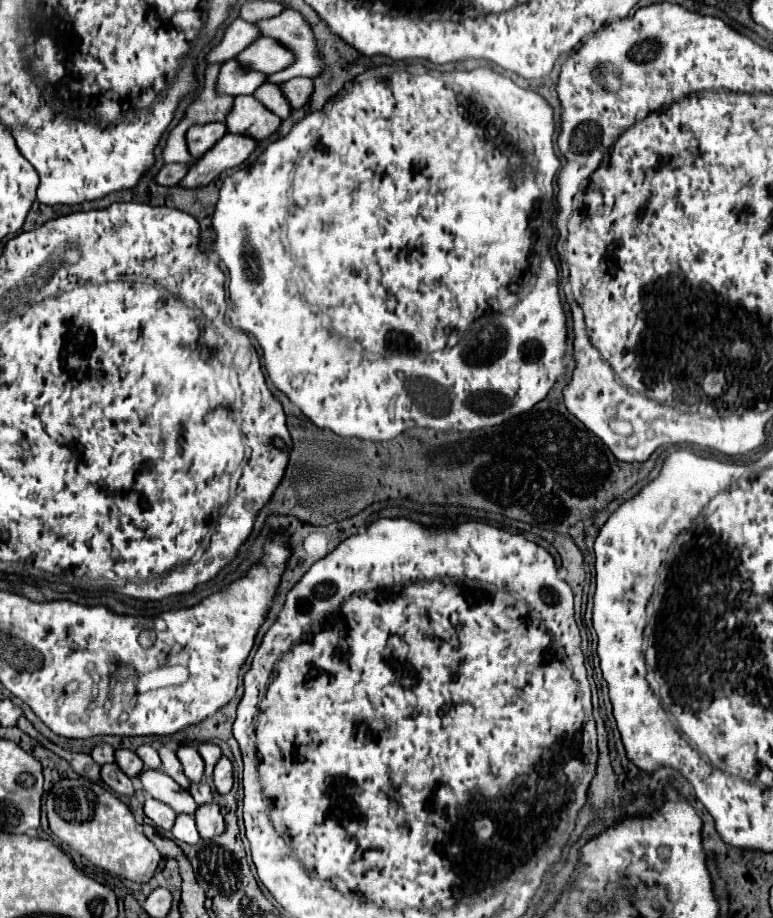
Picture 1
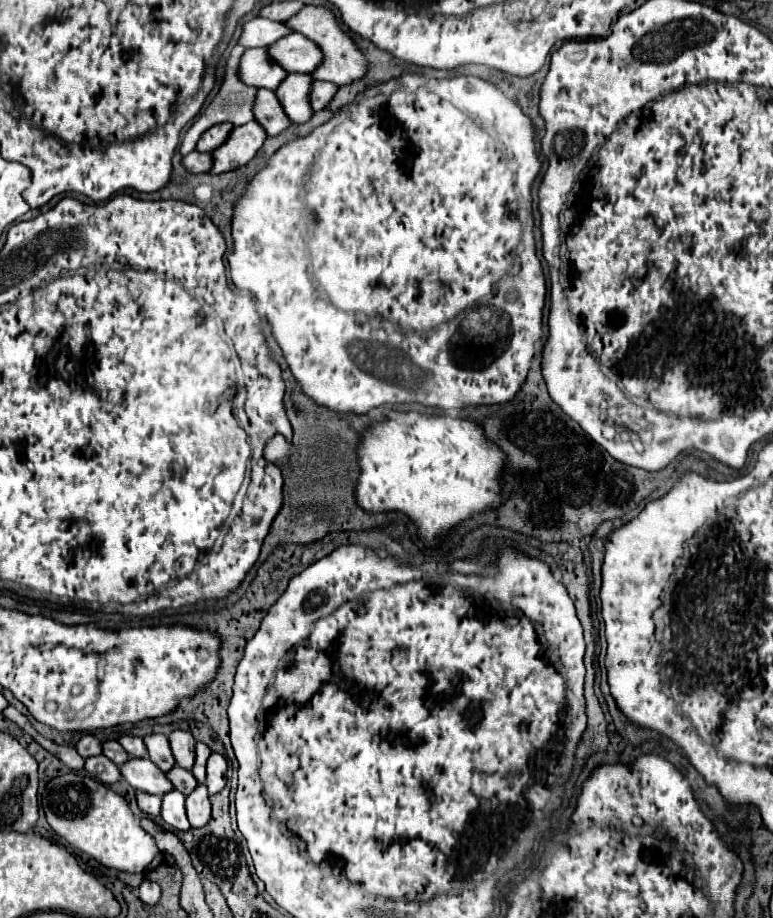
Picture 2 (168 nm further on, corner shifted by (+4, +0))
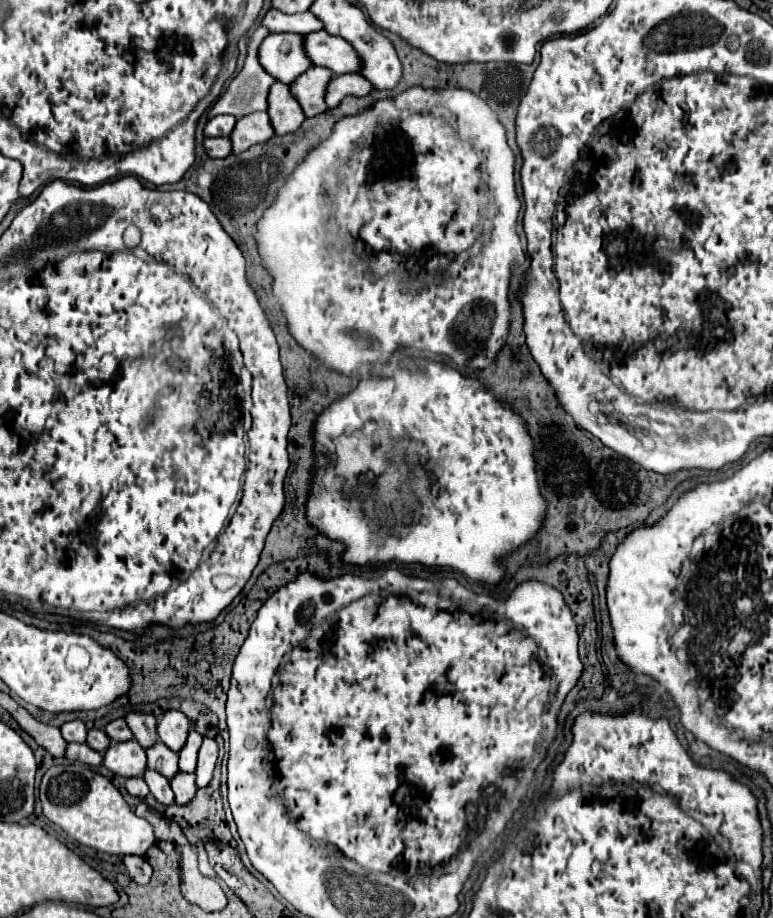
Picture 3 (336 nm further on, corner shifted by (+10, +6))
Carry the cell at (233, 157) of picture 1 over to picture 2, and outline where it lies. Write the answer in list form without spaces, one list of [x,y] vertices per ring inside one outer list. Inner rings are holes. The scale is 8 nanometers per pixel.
[[[256,121],[234,127],[228,139],[216,151],[212,151],[212,169],[208,173],[220,175],[246,165],[262,147],[264,139],[266,133]]]

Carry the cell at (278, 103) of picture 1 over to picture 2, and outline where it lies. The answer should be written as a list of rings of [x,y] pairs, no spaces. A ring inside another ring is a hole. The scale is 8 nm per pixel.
[[[288,75],[280,87],[276,89],[276,97],[286,111],[286,115],[292,119],[292,123],[304,123],[308,121],[308,115],[312,115],[312,109],[308,107],[308,87],[312,83],[310,75]]]

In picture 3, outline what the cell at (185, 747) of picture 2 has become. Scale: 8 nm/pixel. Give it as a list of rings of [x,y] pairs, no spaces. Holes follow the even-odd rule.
[[[170,709],[170,711],[166,711],[166,713],[162,715],[162,719],[158,721],[160,741],[166,743],[172,751],[182,749],[182,745],[186,743],[188,731],[190,731],[190,721],[188,721],[188,717],[186,717],[182,711]]]

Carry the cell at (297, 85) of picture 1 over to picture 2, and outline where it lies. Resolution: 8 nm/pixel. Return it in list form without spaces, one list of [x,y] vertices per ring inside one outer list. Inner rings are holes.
[[[326,81],[312,83],[310,85],[310,93],[308,93],[310,107],[314,111],[318,111],[320,107],[326,107],[328,105],[328,99],[332,99],[334,93],[336,93],[336,85],[334,83],[326,83]]]

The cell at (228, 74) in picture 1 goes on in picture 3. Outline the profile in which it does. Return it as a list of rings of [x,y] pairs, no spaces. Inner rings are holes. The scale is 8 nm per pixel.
[[[270,33],[260,45],[262,67],[282,83],[294,83],[314,63],[304,51],[304,35]]]

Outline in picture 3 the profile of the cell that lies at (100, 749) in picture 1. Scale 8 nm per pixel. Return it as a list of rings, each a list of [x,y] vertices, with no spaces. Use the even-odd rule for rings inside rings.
[[[78,719],[64,723],[64,725],[60,727],[60,731],[62,731],[62,737],[64,737],[66,741],[76,741],[76,743],[84,743],[84,741],[86,741],[86,727],[84,727],[84,723],[78,721]]]

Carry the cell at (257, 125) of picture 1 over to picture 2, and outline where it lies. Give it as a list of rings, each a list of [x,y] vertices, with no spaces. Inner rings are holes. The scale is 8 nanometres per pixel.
[[[258,89],[252,105],[252,113],[254,113],[254,119],[264,127],[268,135],[278,135],[290,125],[290,119],[282,111],[274,91],[270,89]]]

